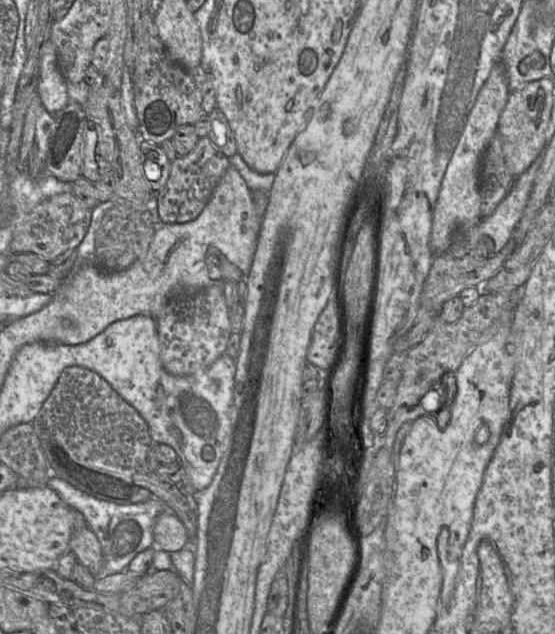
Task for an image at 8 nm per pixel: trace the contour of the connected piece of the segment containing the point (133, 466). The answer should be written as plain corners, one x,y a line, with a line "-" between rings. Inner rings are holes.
80,366
64,369
31,424
53,475
91,496
108,502
120,505
133,505
144,501
161,502
183,523
189,543
190,540
196,540
198,508
193,494
182,494
175,484
162,481
149,469
147,455
154,442
147,423
99,374

